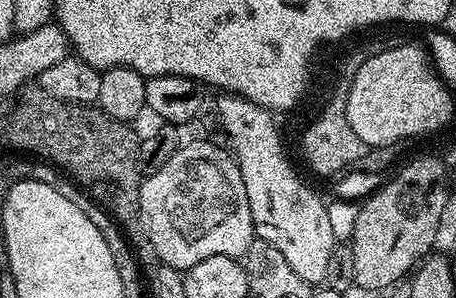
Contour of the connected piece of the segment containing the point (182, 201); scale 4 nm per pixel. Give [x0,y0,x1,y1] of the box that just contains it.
[139,141,256,271]

